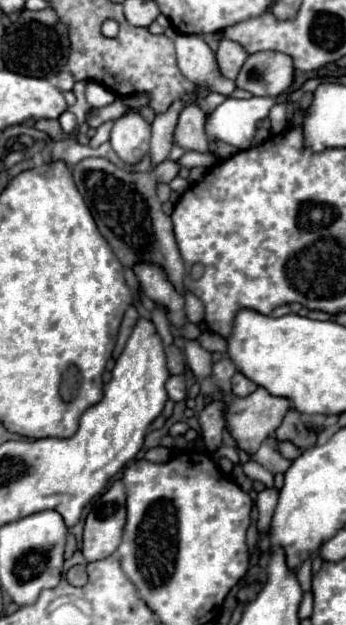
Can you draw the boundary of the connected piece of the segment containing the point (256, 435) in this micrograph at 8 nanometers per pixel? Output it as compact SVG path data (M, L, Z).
M258 387L252 395L248 397L238 397L238 395L230 395L226 397L224 391L218 391L218 399L224 401L224 419L226 419L226 429L230 431L232 439L238 443L238 447L242 451L246 451L248 455L254 455L258 451L258 447L264 443L264 439L268 439L282 423L286 411L290 409L290 401L282 399L282 397L274 397L270 395L264 387Z

